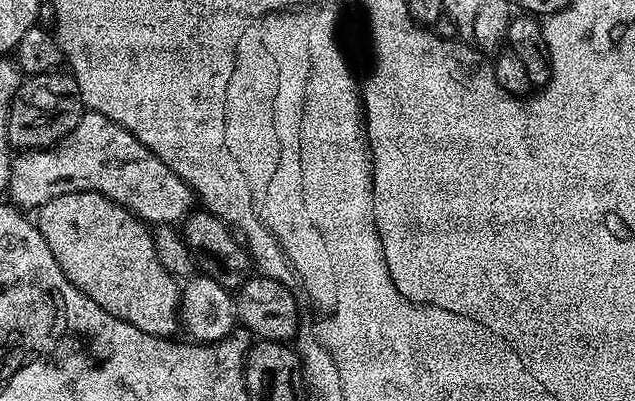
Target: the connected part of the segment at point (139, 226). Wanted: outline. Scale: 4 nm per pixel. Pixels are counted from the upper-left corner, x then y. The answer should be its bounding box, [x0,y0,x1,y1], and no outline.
[37,191,180,338]

